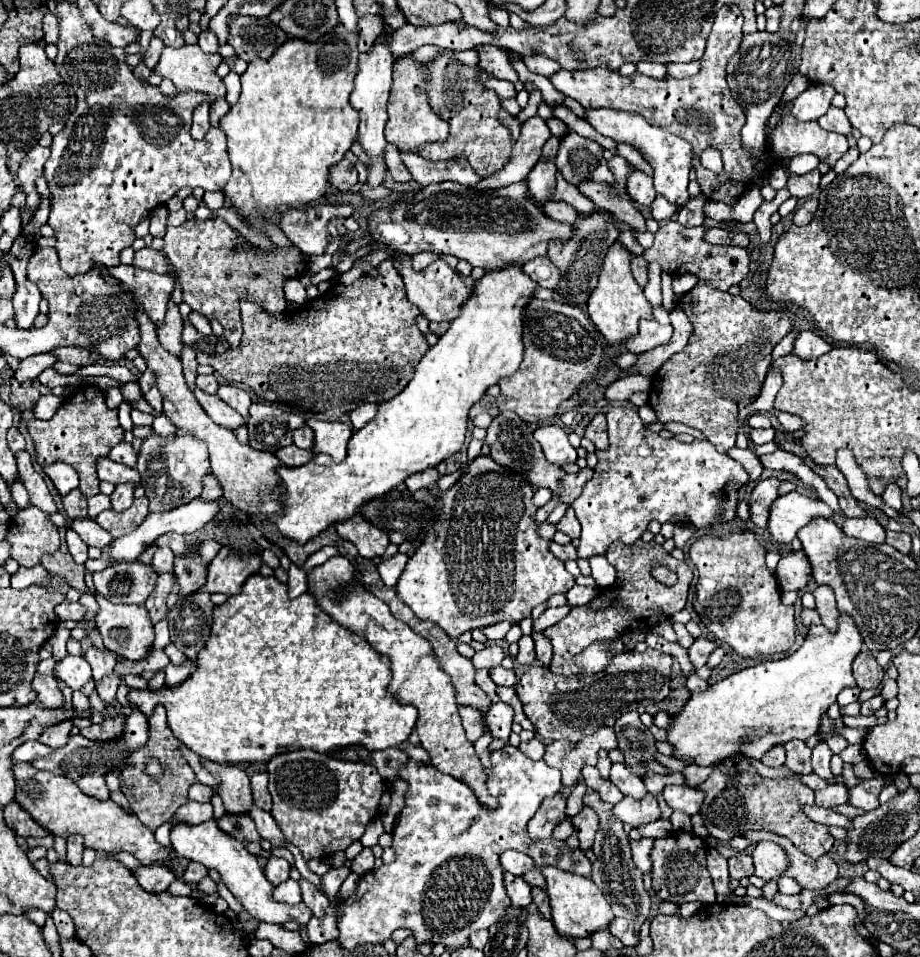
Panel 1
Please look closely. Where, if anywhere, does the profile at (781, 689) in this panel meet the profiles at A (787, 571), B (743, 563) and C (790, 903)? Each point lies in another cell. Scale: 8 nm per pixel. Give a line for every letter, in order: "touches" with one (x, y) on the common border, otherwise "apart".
A: apart
B: touches (761, 659)
C: apart

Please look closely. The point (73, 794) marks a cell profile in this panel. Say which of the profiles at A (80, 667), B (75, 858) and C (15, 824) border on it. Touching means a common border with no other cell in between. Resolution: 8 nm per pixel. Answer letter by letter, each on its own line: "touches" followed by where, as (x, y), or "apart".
A: apart
B: touches (81, 836)
C: touches (31, 816)

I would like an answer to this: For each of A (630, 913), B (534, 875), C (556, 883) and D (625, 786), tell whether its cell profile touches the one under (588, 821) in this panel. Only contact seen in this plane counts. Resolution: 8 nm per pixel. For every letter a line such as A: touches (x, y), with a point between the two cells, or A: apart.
A: touches (597, 829)
B: apart
C: apart
D: apart

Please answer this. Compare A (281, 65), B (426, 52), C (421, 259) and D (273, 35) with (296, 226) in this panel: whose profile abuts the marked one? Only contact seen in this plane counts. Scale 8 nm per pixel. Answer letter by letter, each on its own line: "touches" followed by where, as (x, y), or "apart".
A: touches (300, 208)
B: apart
C: apart
D: apart

